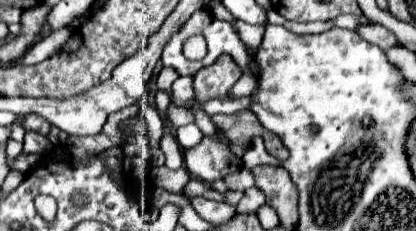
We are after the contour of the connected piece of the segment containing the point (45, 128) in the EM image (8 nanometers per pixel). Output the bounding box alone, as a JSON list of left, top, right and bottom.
[24,114,50,136]

